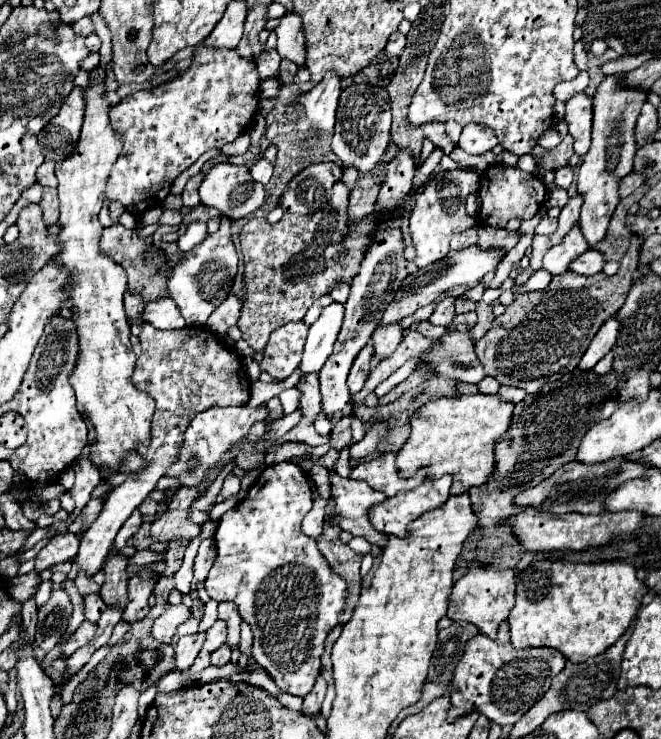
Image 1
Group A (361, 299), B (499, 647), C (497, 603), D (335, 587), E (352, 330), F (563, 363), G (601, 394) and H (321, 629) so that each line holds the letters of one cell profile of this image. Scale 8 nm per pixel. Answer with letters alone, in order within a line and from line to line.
A E
B
C
D H
F
G

